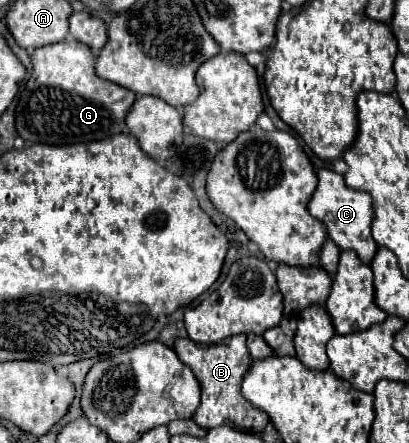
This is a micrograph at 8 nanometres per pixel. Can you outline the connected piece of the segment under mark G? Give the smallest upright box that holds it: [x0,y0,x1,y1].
[16,38,136,146]

